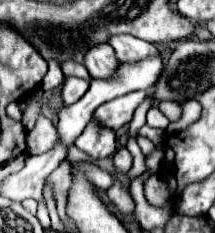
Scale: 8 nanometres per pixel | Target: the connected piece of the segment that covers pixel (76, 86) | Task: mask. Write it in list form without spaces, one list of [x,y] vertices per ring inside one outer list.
[[[67,76],[65,82],[63,82],[63,86],[61,86],[61,94],[63,94],[65,104],[69,106],[69,104],[77,102],[87,92],[87,88],[89,88],[87,80],[77,78],[77,76]]]

